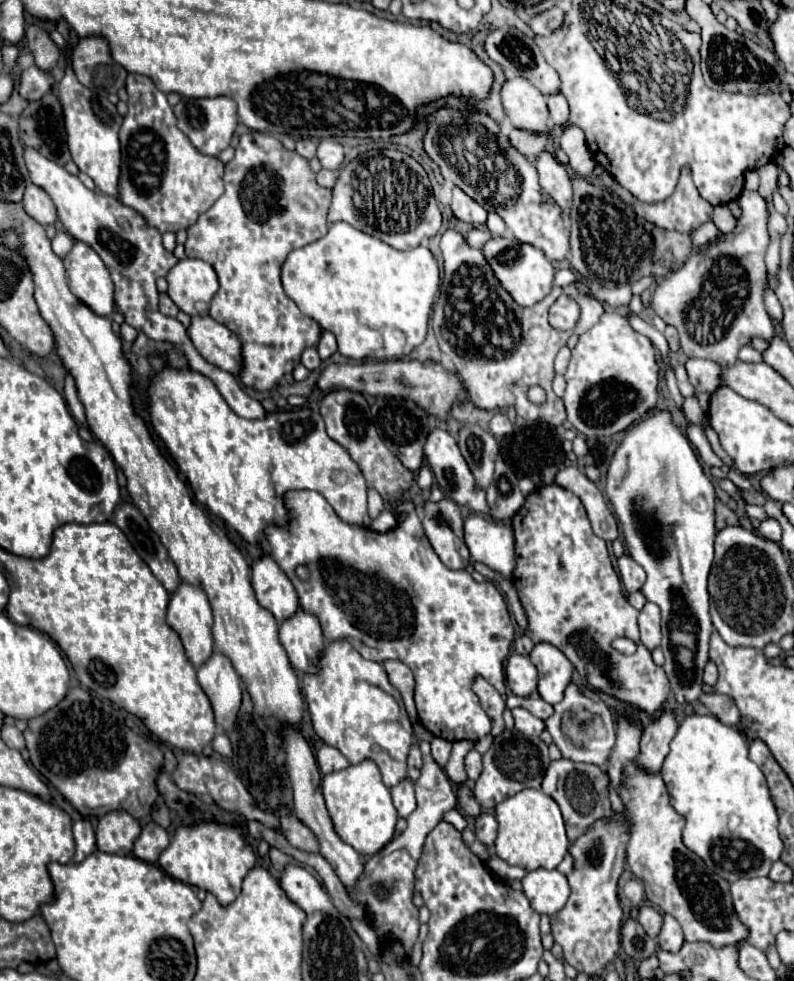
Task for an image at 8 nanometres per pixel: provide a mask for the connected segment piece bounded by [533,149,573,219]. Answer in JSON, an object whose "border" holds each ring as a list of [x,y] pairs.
{"border":[[[543,149],[535,161],[533,161],[535,169],[539,171],[539,181],[541,187],[561,205],[565,219],[569,217],[569,203],[571,203],[571,183],[569,183],[569,173],[565,169],[565,165],[561,165],[553,153],[549,153],[547,149]]]}

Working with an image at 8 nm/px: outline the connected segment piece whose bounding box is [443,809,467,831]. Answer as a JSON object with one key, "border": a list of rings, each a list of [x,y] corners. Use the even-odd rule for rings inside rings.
{"border":[[[453,809],[453,811],[447,811],[445,813],[445,817],[443,817],[445,821],[449,821],[449,823],[453,823],[459,831],[465,831],[467,829],[467,821],[465,821],[465,817],[457,811],[457,809]]]}

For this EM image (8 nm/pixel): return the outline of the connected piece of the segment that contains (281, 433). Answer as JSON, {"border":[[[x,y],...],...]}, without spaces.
{"border":[[[161,369],[151,381],[151,425],[163,439],[171,457],[179,469],[187,475],[195,499],[203,503],[211,513],[229,523],[247,543],[257,545],[265,537],[265,529],[277,525],[277,519],[291,519],[291,511],[283,505],[283,495],[297,489],[319,491],[335,509],[335,513],[349,525],[369,527],[367,515],[367,485],[359,467],[351,461],[349,453],[333,441],[327,431],[323,417],[311,407],[295,407],[267,413],[263,419],[239,417],[221,397],[211,379],[197,371]]]}

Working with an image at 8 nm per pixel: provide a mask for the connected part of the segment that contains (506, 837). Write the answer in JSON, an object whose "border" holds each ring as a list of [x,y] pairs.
{"border":[[[525,789],[501,801],[495,807],[495,819],[499,823],[499,833],[495,839],[495,853],[509,865],[519,865],[527,871],[557,869],[557,865],[567,855],[569,841],[565,835],[559,805],[543,791]]]}

